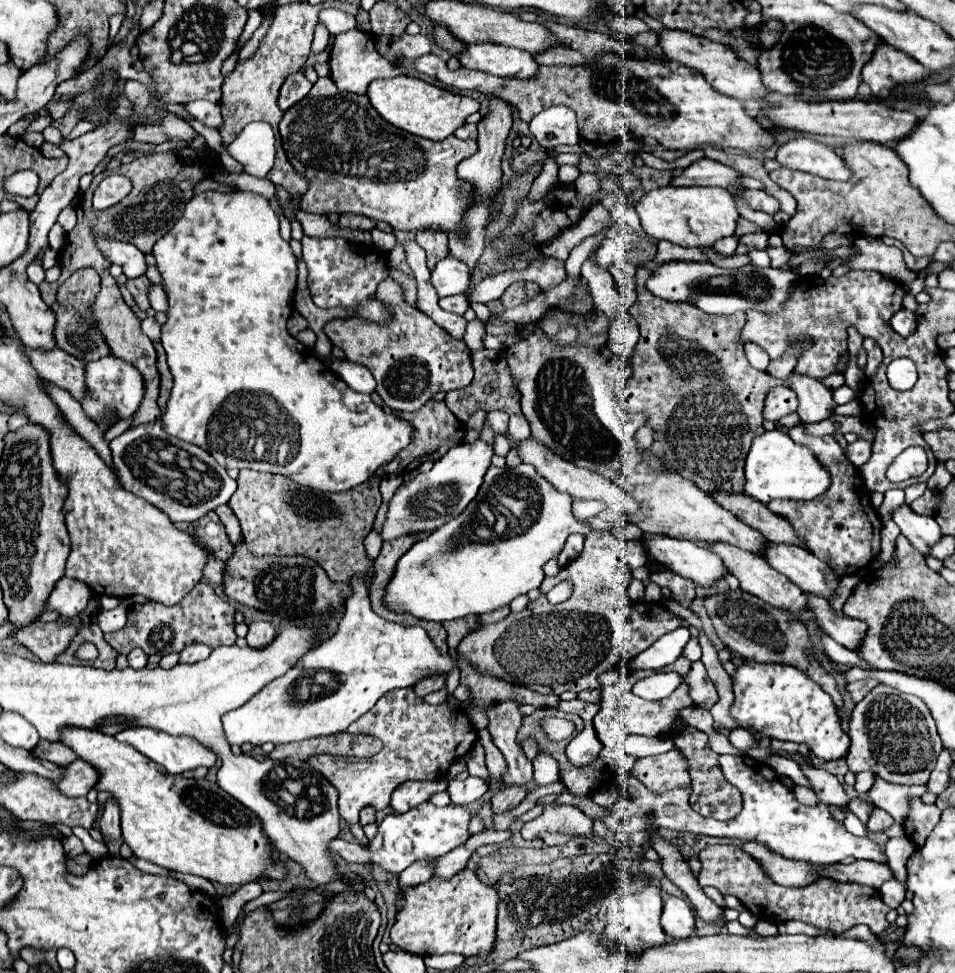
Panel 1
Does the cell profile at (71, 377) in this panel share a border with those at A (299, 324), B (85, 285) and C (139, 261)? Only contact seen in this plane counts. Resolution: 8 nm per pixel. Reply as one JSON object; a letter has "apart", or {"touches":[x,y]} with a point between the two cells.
{"A":"apart","B":{"touches":[71,354]},"C":"apart"}

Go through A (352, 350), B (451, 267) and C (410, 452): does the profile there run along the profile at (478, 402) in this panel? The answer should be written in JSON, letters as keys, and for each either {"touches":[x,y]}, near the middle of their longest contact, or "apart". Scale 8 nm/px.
{"A":{"touches":[471,380]},"B":"apart","C":{"touches":[453,413]}}

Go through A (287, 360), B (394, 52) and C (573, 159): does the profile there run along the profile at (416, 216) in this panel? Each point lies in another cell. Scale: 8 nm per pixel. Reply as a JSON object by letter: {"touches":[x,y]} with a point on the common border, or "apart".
{"A":"apart","B":{"touches":[344,90]},"C":"apart"}

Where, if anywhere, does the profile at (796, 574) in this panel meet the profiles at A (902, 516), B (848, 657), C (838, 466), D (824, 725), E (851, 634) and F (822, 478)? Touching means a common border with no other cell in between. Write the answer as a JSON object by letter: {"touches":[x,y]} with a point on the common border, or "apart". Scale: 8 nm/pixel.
{"A":"apart","B":"apart","C":{"touches":[824,562]},"D":"apart","E":{"touches":[817,595]},"F":"apart"}

